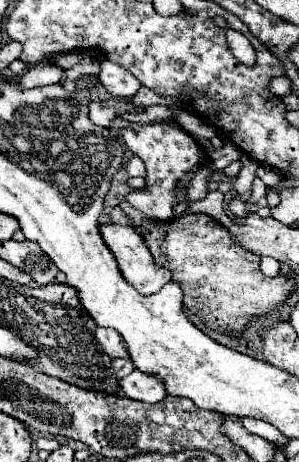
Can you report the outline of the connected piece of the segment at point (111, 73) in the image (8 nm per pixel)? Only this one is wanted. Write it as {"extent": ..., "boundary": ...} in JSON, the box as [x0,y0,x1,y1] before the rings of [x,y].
{"extent":[99,60,141,96],"boundary":[[[109,60],[101,62],[99,80],[115,96],[131,96],[141,88],[141,84],[139,84],[139,80],[135,80],[135,76],[131,76],[127,70],[123,70],[121,66],[117,66]]]}

